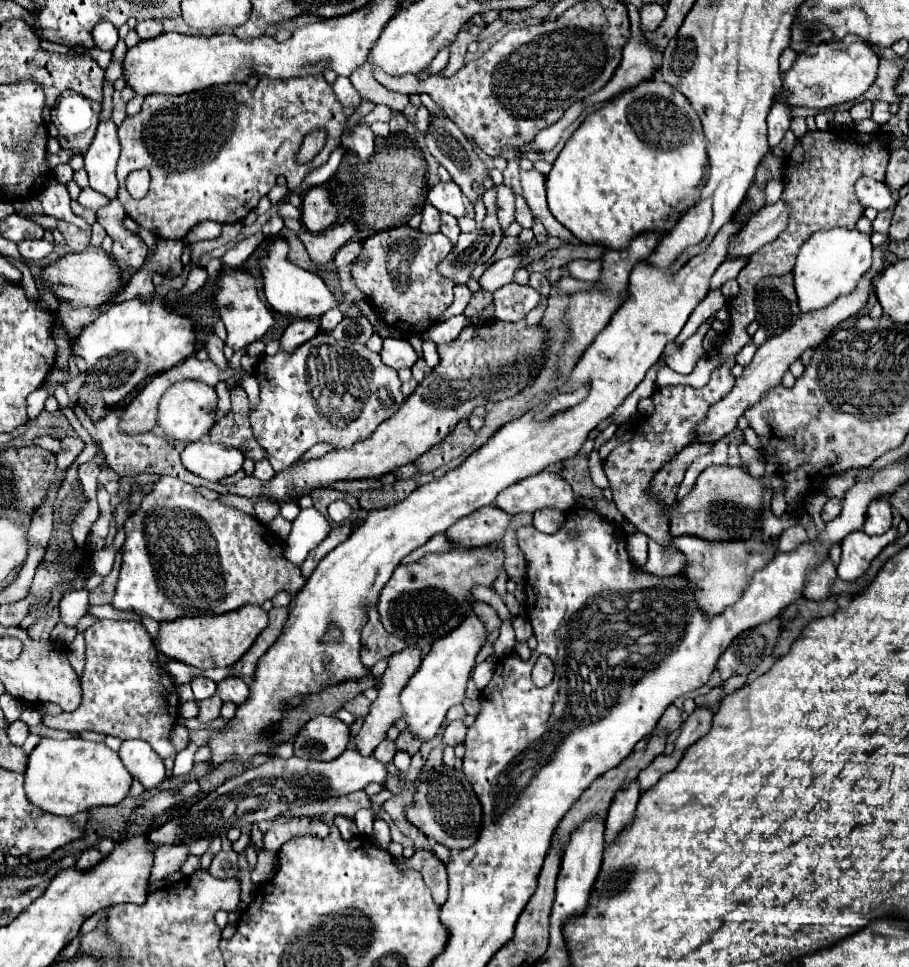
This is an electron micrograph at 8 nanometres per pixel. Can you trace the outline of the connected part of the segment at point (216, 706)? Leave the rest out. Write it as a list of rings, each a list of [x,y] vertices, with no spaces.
[[[214,694],[214,696],[208,698],[208,700],[196,702],[196,704],[198,704],[198,720],[200,720],[200,722],[210,722],[210,720],[214,720],[214,718],[220,716],[222,702],[220,702],[218,694]]]

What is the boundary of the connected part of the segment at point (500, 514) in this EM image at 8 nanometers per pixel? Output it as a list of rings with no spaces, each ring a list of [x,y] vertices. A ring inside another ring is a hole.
[[[484,506],[446,530],[446,538],[456,548],[480,548],[492,540],[502,540],[510,524],[510,514],[496,506]]]

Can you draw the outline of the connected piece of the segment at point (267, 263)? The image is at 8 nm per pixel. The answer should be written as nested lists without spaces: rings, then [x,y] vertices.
[[[276,238],[260,256],[260,270],[262,270],[262,278],[264,278],[264,296],[266,296],[266,302],[272,306],[272,310],[282,316],[304,320],[304,318],[318,318],[324,312],[328,312],[330,308],[338,306],[336,298],[326,288],[322,278],[308,270],[294,266],[288,260],[288,250],[290,250],[288,242],[284,238]]]

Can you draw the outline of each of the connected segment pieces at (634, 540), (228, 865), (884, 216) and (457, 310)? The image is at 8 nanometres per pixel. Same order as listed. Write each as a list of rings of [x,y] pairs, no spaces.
[[[636,532],[632,536],[628,536],[626,540],[626,550],[630,560],[634,562],[634,566],[642,566],[646,562],[646,550],[648,550],[648,536],[644,536],[642,532]]]
[[[218,852],[208,868],[208,872],[216,878],[230,878],[238,874],[238,854],[236,852]]]
[[[884,210],[878,214],[878,218],[872,222],[872,228],[874,232],[882,232],[882,234],[888,234],[888,228],[890,228],[890,220],[892,220],[892,210]]]
[[[466,284],[456,286],[456,288],[454,288],[454,304],[448,308],[448,312],[444,312],[444,316],[440,316],[440,320],[448,320],[450,316],[462,314],[462,312],[464,312],[464,308],[468,306],[470,298],[472,298],[472,292],[468,290],[468,286],[466,286]]]

